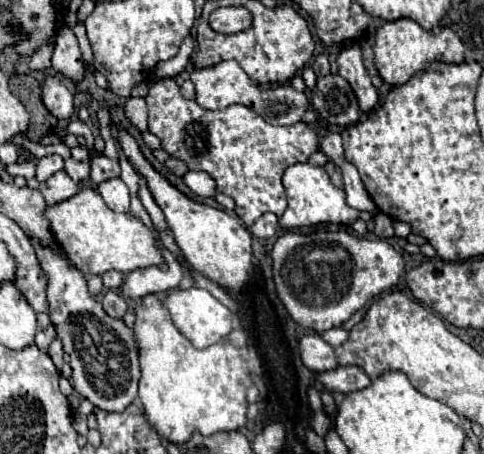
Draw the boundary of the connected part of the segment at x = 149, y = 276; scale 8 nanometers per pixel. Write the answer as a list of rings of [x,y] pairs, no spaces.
[[[166,250],[166,262],[168,270],[162,272],[156,266],[144,268],[144,270],[134,270],[126,274],[126,280],[122,284],[122,294],[126,298],[142,298],[146,294],[160,294],[166,290],[172,290],[178,286],[178,282],[184,278],[182,266],[176,262],[176,258]]]

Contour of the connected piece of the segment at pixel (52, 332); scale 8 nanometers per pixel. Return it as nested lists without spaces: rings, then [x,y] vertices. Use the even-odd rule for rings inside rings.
[[[48,326],[48,328],[44,328],[44,330],[38,330],[34,344],[36,344],[42,352],[46,352],[48,346],[50,346],[50,342],[52,342],[56,336],[58,336],[58,334],[56,334],[56,328],[54,328],[54,326]]]

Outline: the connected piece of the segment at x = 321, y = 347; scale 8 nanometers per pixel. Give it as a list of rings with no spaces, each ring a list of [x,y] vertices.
[[[310,334],[300,340],[300,354],[304,366],[312,372],[330,372],[338,368],[338,360],[332,346],[326,344],[324,338],[318,334]]]

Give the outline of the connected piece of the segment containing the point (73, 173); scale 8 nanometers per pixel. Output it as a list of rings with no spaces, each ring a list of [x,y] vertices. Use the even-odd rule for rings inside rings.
[[[68,158],[64,162],[64,170],[74,182],[80,182],[80,180],[90,176],[90,164],[88,162],[76,162],[74,158]]]

